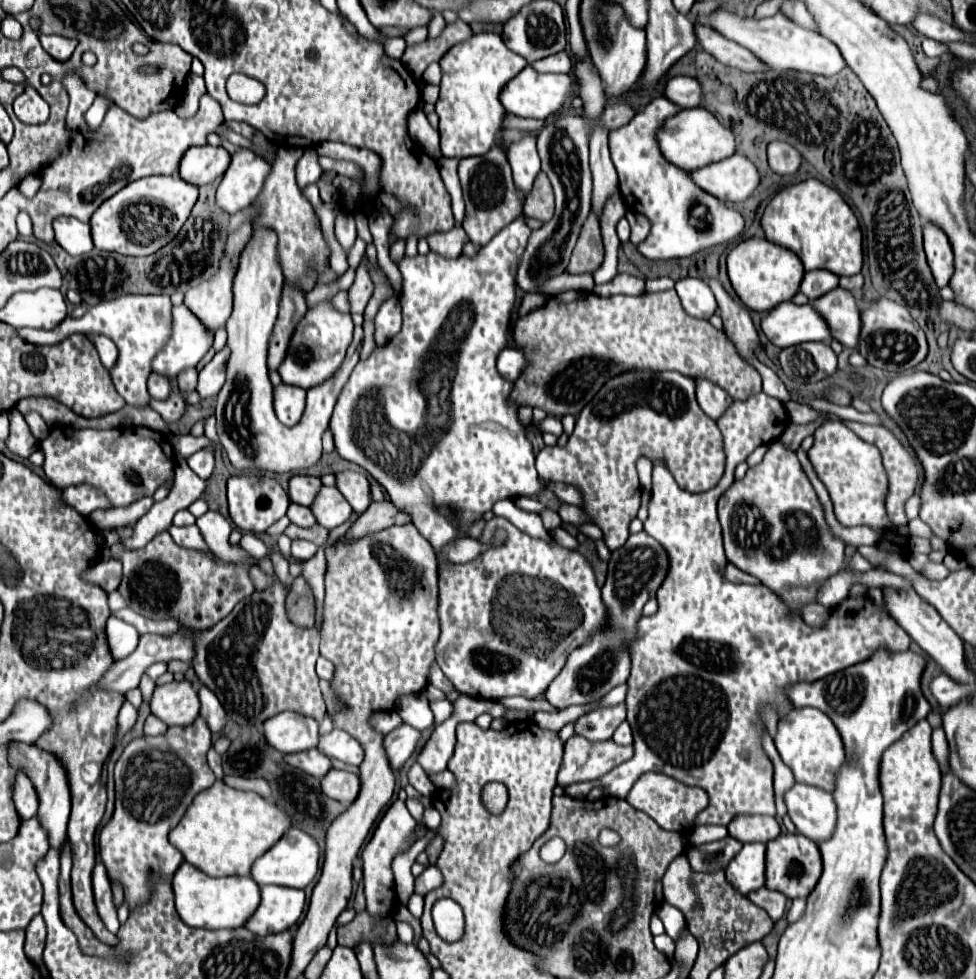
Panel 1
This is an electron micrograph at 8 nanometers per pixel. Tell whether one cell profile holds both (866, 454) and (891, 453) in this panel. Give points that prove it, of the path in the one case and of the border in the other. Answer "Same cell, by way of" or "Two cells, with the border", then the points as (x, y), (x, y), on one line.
Two cells, with the border (846, 426), (858, 435), (860, 439), (878, 447), (889, 480), (885, 508), (888, 509), (889, 520), (897, 526)

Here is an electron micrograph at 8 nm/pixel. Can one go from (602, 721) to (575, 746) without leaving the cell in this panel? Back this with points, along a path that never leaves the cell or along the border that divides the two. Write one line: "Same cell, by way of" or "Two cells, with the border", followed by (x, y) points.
Two cells, with the border (574, 735), (585, 737), (588, 741), (594, 743), (602, 742), (611, 739), (620, 723), (626, 720)

